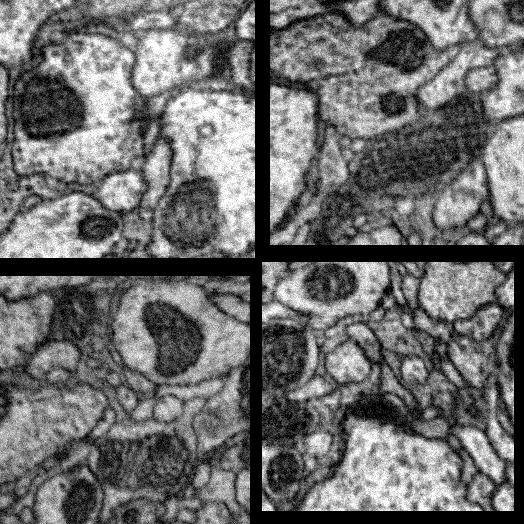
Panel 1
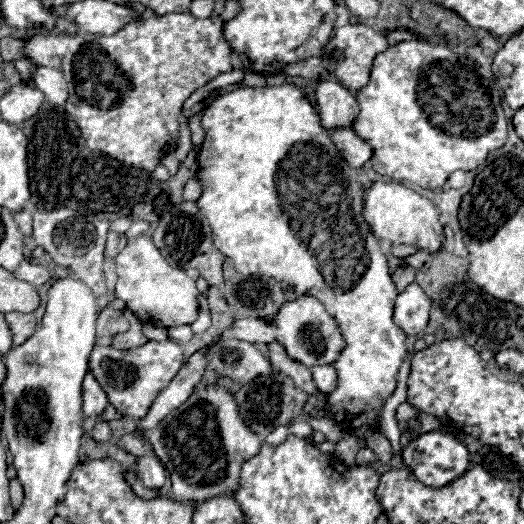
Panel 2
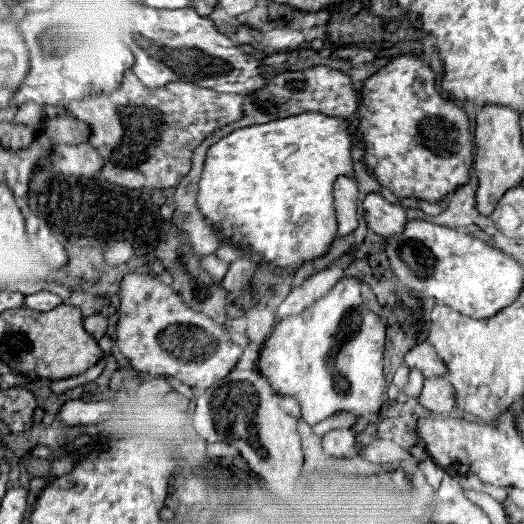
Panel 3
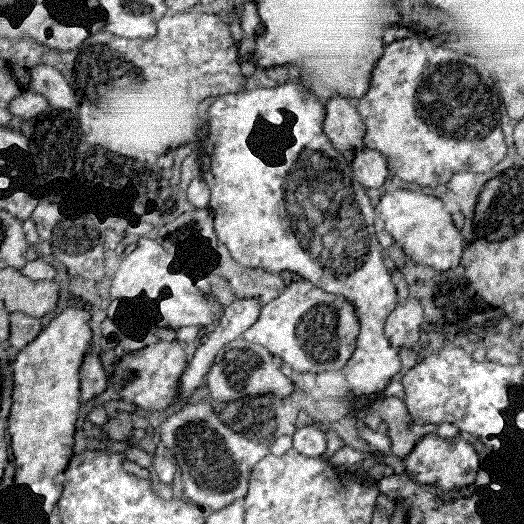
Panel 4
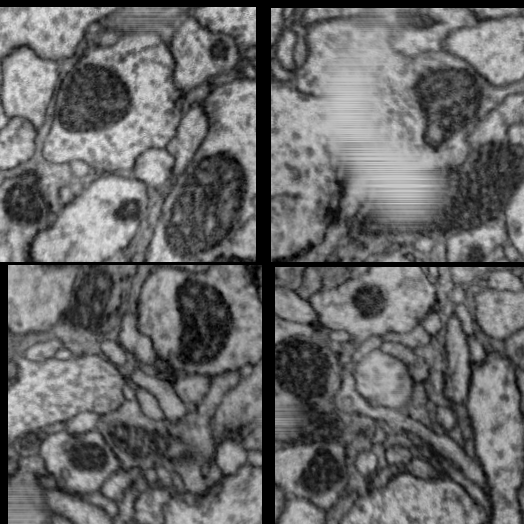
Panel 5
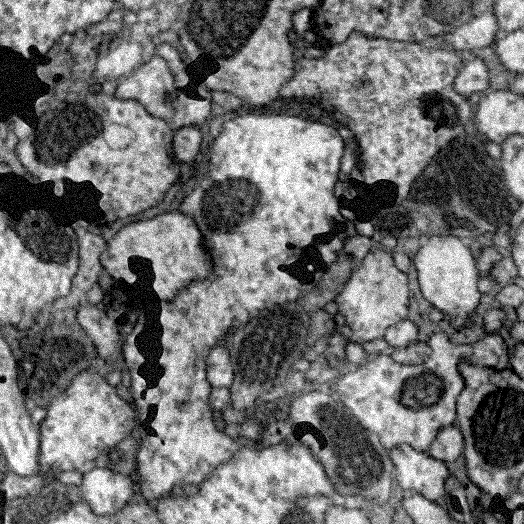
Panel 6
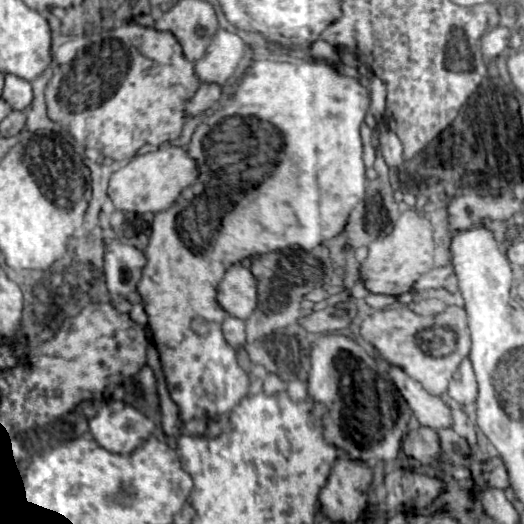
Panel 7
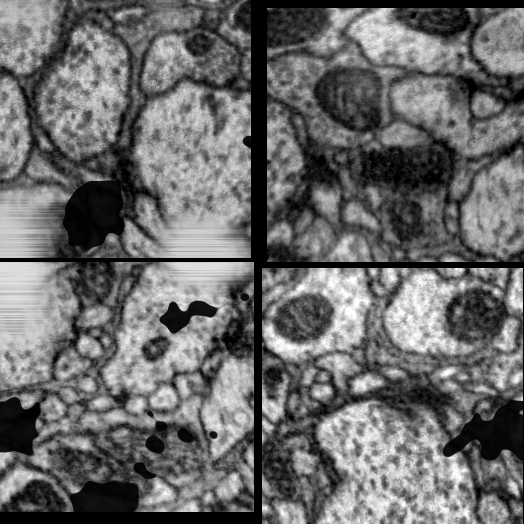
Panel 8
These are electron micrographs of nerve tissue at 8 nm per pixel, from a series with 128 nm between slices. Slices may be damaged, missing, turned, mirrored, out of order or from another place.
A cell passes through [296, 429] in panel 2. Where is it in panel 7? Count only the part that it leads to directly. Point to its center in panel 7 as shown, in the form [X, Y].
[273, 384]

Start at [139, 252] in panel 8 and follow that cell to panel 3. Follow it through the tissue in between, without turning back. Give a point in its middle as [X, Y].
[314, 288]

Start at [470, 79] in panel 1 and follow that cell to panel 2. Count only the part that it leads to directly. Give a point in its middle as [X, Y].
[22, 101]

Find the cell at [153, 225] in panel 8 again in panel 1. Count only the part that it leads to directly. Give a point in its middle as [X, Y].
[156, 169]

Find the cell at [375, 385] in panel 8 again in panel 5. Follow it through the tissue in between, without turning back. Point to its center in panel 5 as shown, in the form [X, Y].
[446, 418]

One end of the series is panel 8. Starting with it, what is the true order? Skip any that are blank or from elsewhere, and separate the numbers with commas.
8, 3, 1, 5, 4, 2, 7, 6

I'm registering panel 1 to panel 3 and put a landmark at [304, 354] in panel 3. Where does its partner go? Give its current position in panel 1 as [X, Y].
[197, 337]

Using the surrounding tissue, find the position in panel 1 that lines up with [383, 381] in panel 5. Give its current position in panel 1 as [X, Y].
[355, 360]

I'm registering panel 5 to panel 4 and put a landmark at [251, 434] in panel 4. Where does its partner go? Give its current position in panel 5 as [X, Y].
[292, 430]

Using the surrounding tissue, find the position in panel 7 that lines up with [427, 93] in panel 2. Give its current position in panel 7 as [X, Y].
[119, 72]

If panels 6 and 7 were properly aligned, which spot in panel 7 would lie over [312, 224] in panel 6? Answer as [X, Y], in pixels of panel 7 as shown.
[346, 181]

